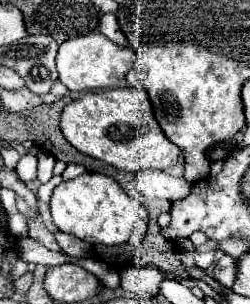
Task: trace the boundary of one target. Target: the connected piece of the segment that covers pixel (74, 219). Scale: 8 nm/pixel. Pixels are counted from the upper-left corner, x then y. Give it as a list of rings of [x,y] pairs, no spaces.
[[[85,172],[73,180],[63,180],[51,196],[53,224],[89,244],[123,244],[133,232],[133,224],[139,220],[139,202],[133,200],[111,176]]]

